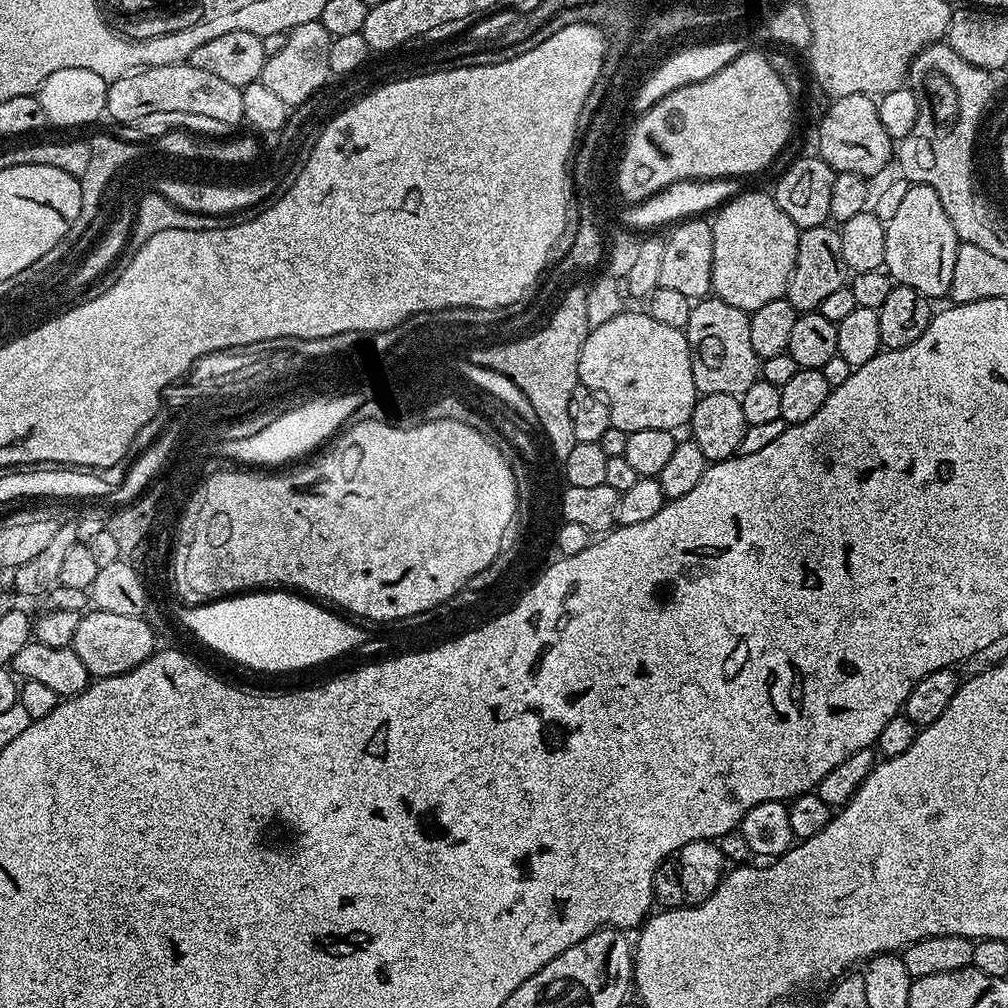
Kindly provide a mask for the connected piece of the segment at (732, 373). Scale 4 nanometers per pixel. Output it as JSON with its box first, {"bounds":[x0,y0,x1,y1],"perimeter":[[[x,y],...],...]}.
{"bounds":[684,298,761,395],"perimeter":[[[715,298],[695,301],[690,322],[684,327],[684,335],[692,351],[692,373],[697,393],[742,395],[760,376],[761,359],[754,354],[750,343],[749,313]]]}

